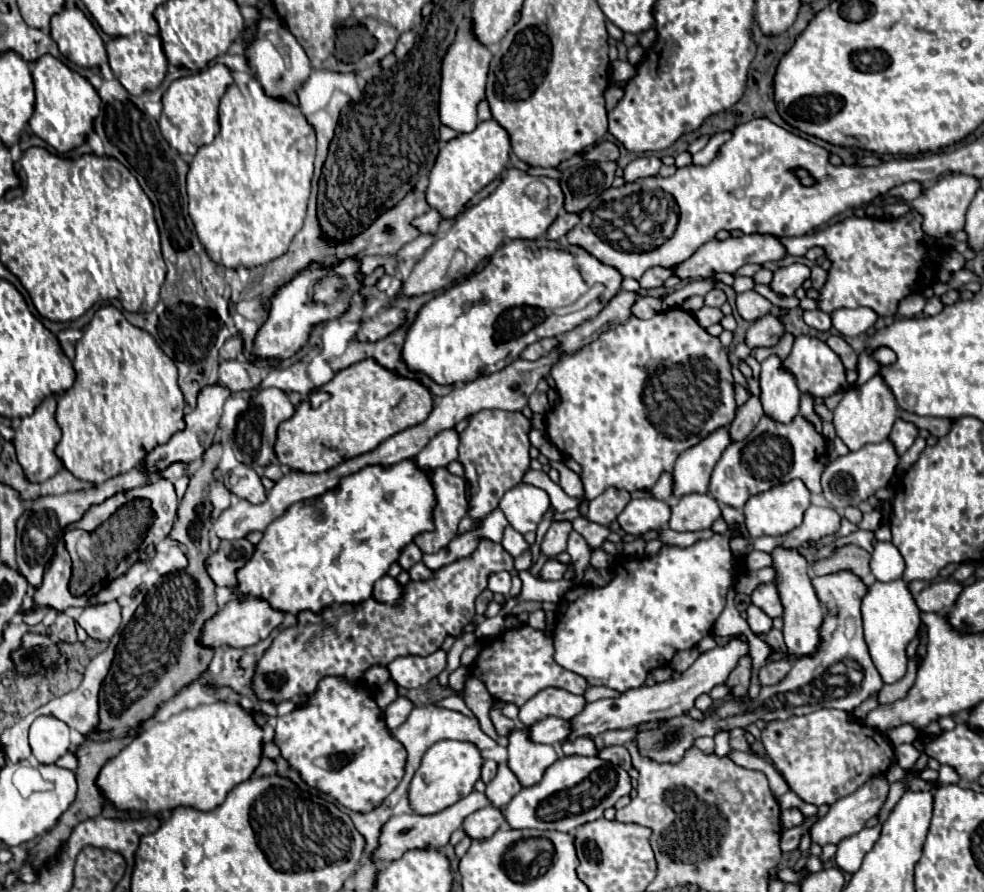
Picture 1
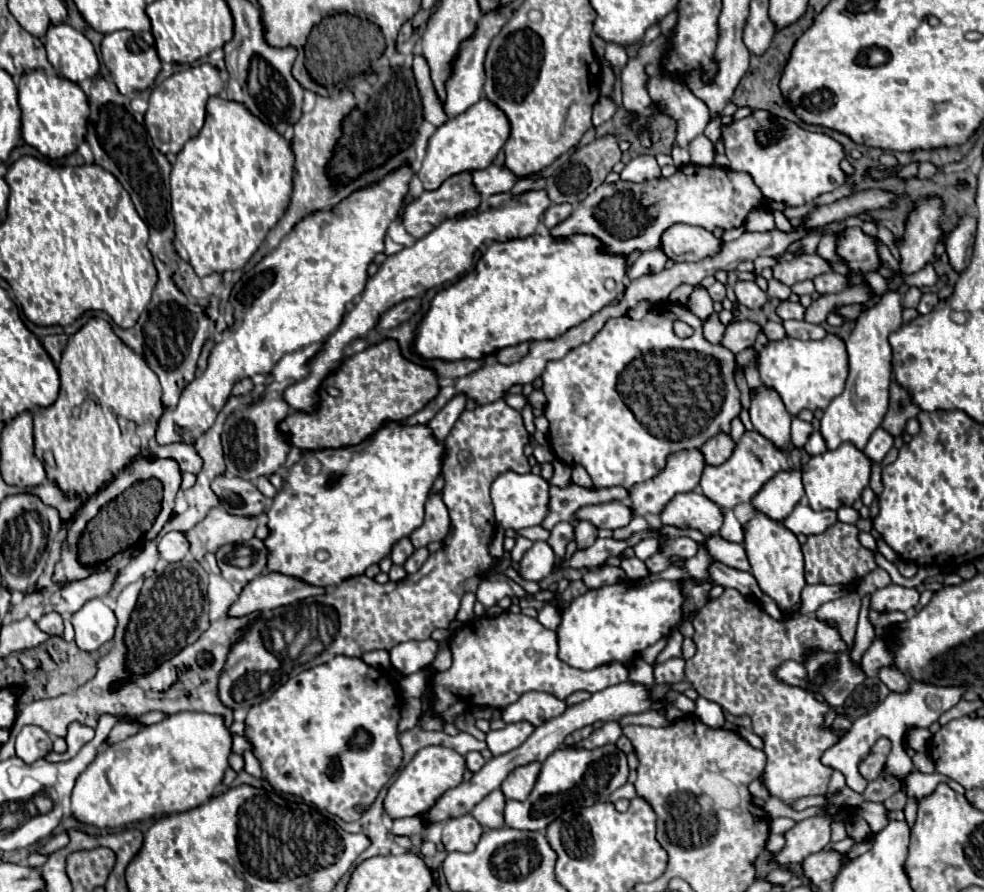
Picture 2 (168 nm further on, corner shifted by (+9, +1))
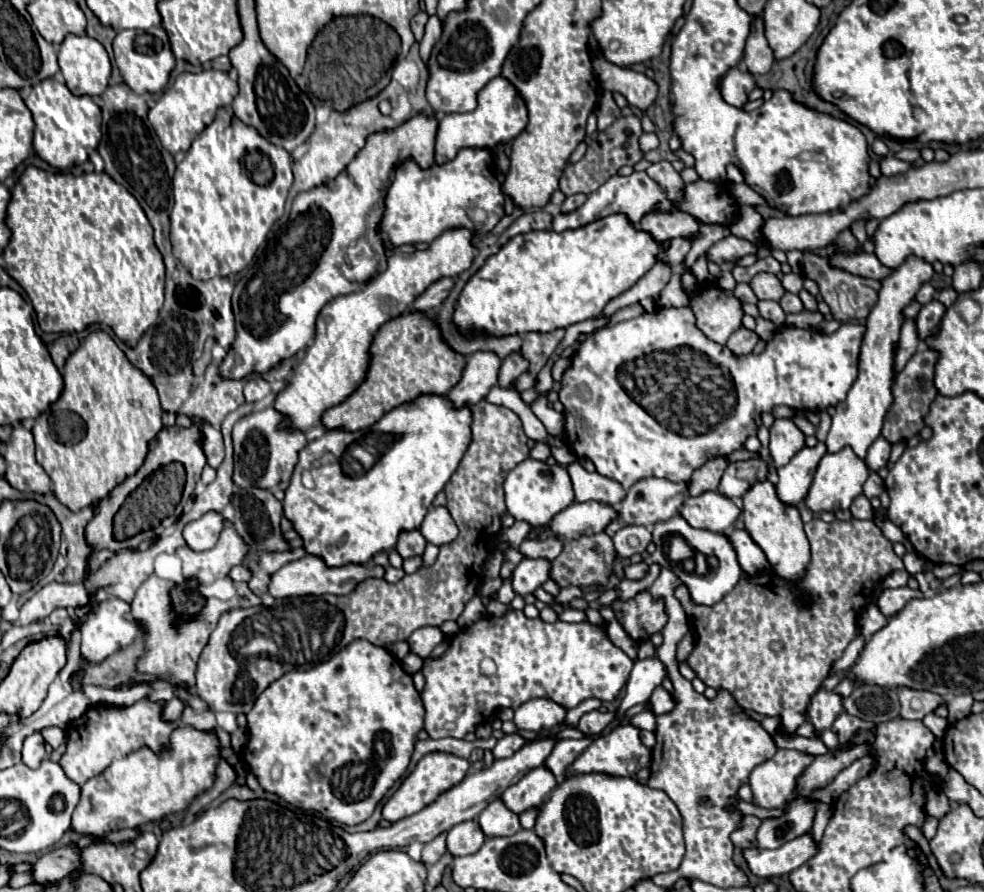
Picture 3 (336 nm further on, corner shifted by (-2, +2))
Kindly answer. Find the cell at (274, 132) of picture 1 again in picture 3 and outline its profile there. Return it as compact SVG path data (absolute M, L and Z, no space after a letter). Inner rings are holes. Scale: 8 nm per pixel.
M230 107L218 109L216 119L192 141L184 159L176 165L172 179L174 207L170 213L172 255L190 271L194 279L240 273L253 262L258 247L266 243L266 235L274 221L284 213L292 179L292 159L286 149L262 139L256 129L244 125Z

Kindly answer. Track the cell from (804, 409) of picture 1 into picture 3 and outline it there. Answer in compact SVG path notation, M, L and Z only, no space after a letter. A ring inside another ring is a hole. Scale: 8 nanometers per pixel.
M816 443L816 447L802 447L788 465L778 469L778 497L788 505L798 505L804 501L808 487L812 483L814 471L818 467L818 461L827 453L824 443Z

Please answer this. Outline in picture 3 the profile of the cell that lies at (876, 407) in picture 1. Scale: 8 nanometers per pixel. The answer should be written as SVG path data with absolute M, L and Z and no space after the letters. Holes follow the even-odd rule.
M908 257L888 279L882 281L882 289L878 293L878 303L870 311L866 319L866 335L860 351L858 379L854 381L848 397L836 405L836 413L832 417L832 427L828 431L826 449L828 453L838 453L844 447L852 447L856 457L864 459L868 447L874 439L880 437L884 415L892 405L892 379L894 379L894 351L900 337L900 327L904 323L902 309L914 299L916 291L922 283L926 283L934 275L932 265L924 263L918 257Z

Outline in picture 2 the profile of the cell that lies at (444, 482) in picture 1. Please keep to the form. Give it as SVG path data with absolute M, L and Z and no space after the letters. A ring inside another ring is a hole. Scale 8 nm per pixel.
M431 492L429 500L425 504L425 522L409 538L415 548L427 546L429 542L445 540L445 536L449 532L449 524L451 524L451 520L449 520L445 502L441 500L441 492Z

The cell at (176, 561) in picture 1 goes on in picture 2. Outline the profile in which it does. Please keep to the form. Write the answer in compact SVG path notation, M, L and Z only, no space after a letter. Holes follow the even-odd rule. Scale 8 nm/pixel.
M169 532L159 540L157 550L159 556L167 562L181 562L189 556L189 542L183 538L181 532Z

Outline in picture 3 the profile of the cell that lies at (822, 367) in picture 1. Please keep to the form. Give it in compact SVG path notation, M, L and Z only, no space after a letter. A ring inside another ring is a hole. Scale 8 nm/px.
M660 307L658 311L654 313L642 313L640 317L634 317L634 319L628 319L628 321L622 321L614 327L604 327L604 329L598 329L592 337L588 337L582 347L576 351L574 359L572 359L572 365L570 365L570 373L566 371L566 375L572 375L574 377L562 377L562 389L560 389L560 401L564 405L564 419L566 419L566 439L568 439L568 445L574 449L574 453L578 457L586 457L590 459L594 465L596 465L596 471L604 477L610 477L614 481L618 481L624 489L628 489L630 485L634 485L636 481L640 479L646 479L646 477L662 477L662 479L668 479L668 481L674 481L674 483L680 483L680 481L688 481L692 471L696 471L696 467L702 467L708 459L716 459L716 457L724 457L736 449L740 449L744 445L744 441L750 437L750 435L756 435L760 425L762 425L762 413L772 413L774 407L778 405L788 405L792 409L798 409L798 411L820 411L820 409L826 409L826 407L834 407L838 405L840 401L846 399L846 393L848 389L852 387L852 383L856 381L858 377L858 355L860 355L860 345L862 345L862 337L864 337L864 325L860 323L842 323L834 333L826 335L826 333L820 333L816 329L798 329L798 327L792 327L792 325L784 325L780 329L776 329L776 335L770 339L770 345L766 345L766 349L760 353L760 355L742 355L742 357L736 357L732 355L732 351L728 351L728 347L724 345L718 345L718 343L712 343L698 327L696 327L696 319L694 319L694 313L688 309L688 307ZM632 399L650 415L658 421L658 425L648 425L646 423L632 423Z

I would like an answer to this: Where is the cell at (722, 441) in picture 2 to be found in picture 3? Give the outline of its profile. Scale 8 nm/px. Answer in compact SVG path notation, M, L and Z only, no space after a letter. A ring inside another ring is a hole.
M716 457L716 459L704 463L704 467L694 471L694 475L690 477L688 493L692 497L696 497L696 495L702 495L706 491L716 491L726 465L728 465L728 461L724 457Z

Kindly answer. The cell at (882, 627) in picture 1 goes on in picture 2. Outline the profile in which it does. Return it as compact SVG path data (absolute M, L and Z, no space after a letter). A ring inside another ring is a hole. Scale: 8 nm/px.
M881 668L879 670L879 678L893 692L905 692L907 686L909 686L909 682L905 680L905 676L901 676L901 672L897 672L895 668Z

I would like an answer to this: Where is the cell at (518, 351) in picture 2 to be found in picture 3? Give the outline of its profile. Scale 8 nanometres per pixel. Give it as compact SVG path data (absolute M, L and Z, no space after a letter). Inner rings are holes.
M512 353L502 361L500 375L498 375L498 385L504 389L514 389L514 383L518 377L528 369L528 361L522 357L522 353Z

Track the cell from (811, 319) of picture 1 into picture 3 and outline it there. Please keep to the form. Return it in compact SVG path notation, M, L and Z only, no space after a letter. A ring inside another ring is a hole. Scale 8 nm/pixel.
M784 293L782 299L780 299L780 307L784 309L784 313L800 313L800 311L804 311L804 305L802 305L800 297L794 295L794 293Z

